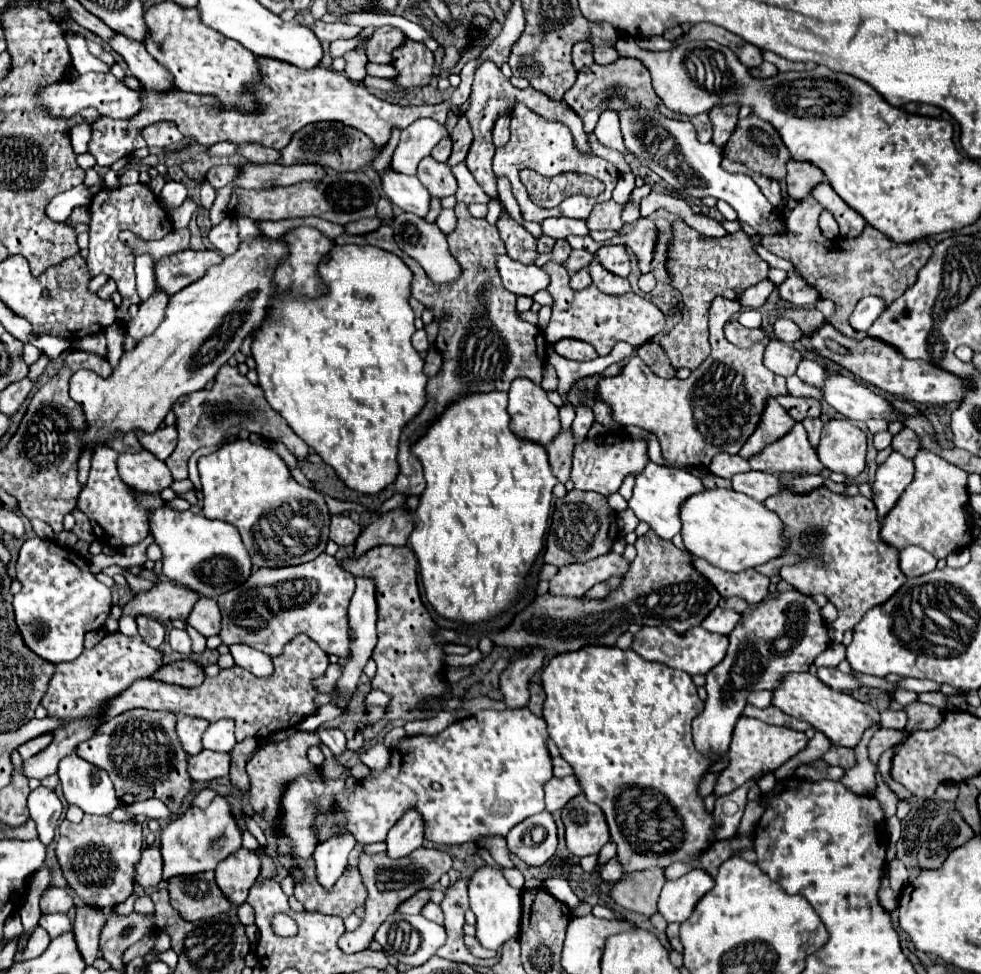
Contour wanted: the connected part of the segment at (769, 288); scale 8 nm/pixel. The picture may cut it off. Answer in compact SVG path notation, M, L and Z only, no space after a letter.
M761 280L743 292L739 302L743 308L761 308L761 304L765 304L765 300L769 298L769 294L775 290L775 287L776 285L769 280Z

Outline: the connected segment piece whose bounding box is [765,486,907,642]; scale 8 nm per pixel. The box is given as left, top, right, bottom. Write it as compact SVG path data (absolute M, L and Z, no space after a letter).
M781 486L781 494L767 498L765 506L769 510L773 510L785 524L785 532L787 532L787 540L789 540L787 554L797 552L803 556L801 564L795 564L791 568L789 566L781 568L781 578L803 594L823 594L823 596L827 596L827 600L831 604L835 604L839 616L833 624L827 626L833 642L841 642L843 634L847 630L853 630L855 624L863 618L863 614L867 610L871 610L873 606L885 604L885 600L889 600L895 594L895 590L899 590L905 584L907 578L899 568L899 552L895 548L889 548L879 538L881 524L879 524L879 516L877 516L877 508L875 508L873 500L863 498L863 496L845 498L845 496L829 492L825 488L815 488L807 494L797 494L793 490Z

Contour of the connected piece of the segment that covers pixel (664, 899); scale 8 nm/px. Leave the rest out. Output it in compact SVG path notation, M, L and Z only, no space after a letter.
M693 868L677 880L665 882L659 896L659 912L667 922L685 922L697 902L713 888L713 878L701 870Z

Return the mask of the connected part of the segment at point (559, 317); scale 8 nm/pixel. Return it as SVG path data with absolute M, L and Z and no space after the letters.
M549 260L545 266L545 272L551 276L551 284L547 292L553 296L553 316L545 328L547 342L554 344L562 338L573 338L589 342L595 346L599 356L607 356L615 342L623 340L631 344L633 348L639 348L653 336L657 336L665 326L665 316L661 310L647 298L627 292L623 296L607 296L599 292L593 284L585 290L571 290L569 286L569 274L563 268L563 264Z

